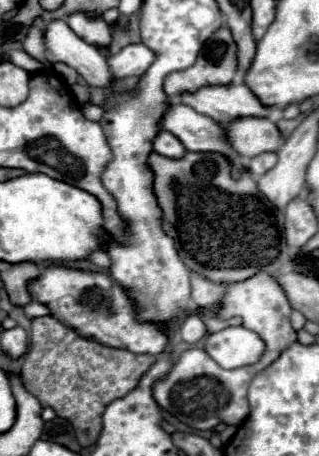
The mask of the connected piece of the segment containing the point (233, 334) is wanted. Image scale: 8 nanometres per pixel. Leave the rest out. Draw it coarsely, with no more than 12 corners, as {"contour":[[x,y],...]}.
{"contour":[[245,327],[205,337],[205,351],[223,369],[255,363],[265,343]]}

